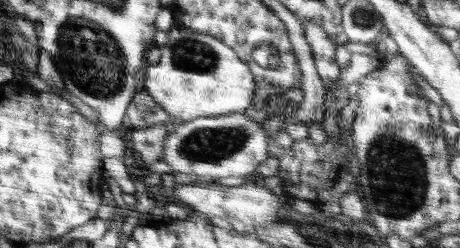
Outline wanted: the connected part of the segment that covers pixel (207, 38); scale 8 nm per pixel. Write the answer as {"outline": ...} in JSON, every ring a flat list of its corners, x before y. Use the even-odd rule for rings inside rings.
{"outline":[[174,24,168,34,170,38,160,48,161,57,158,64,146,67,143,90,169,115,187,122,197,117,241,112,256,108,260,104,262,98,258,95,259,90,255,85,253,72,230,46,223,44,210,34,203,34,201,31,195,32,193,29,179,24]]}

